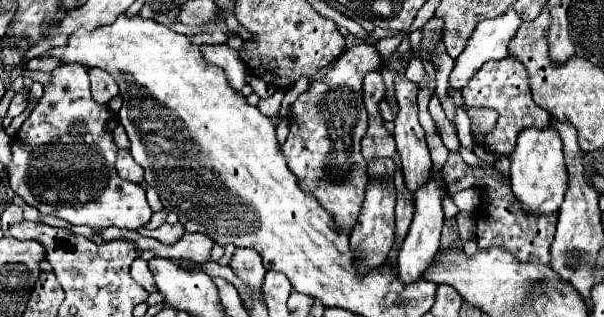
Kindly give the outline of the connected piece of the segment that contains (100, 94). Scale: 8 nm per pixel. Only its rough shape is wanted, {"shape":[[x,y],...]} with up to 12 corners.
{"shape":[[88,69],[94,101],[108,103],[118,85],[106,71]]}

